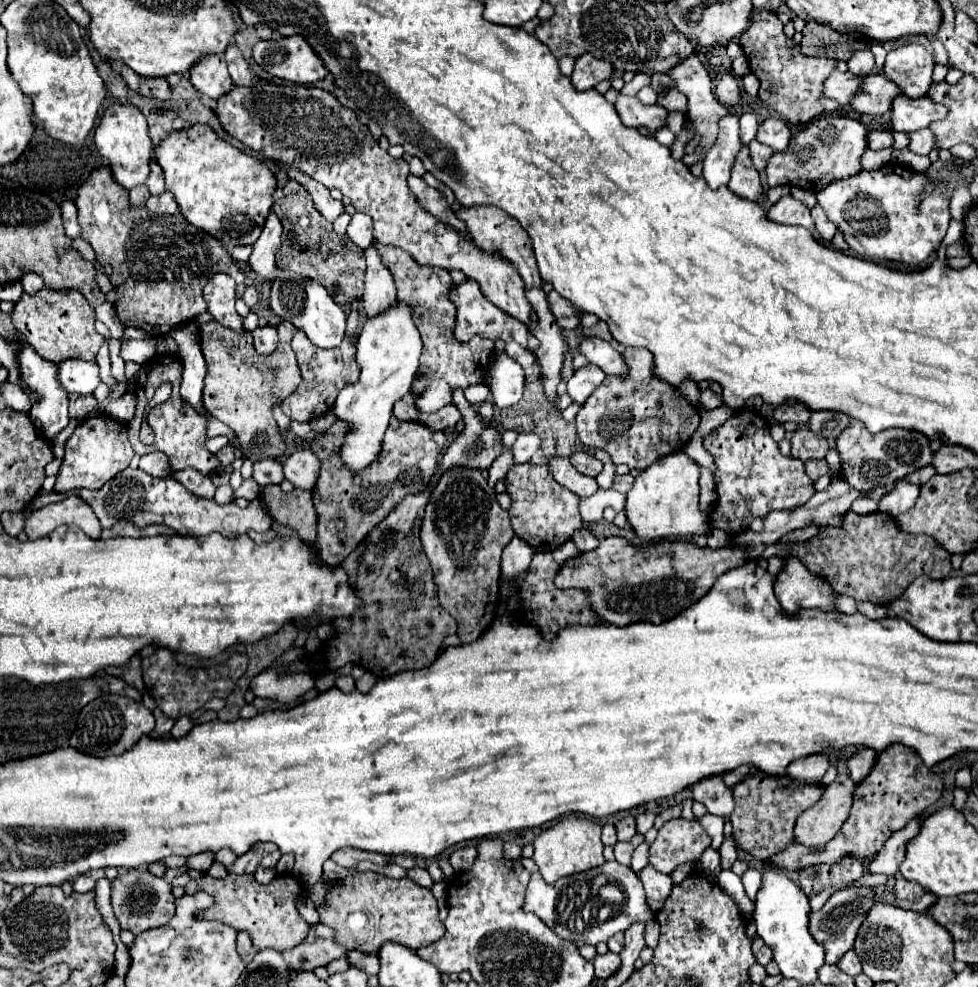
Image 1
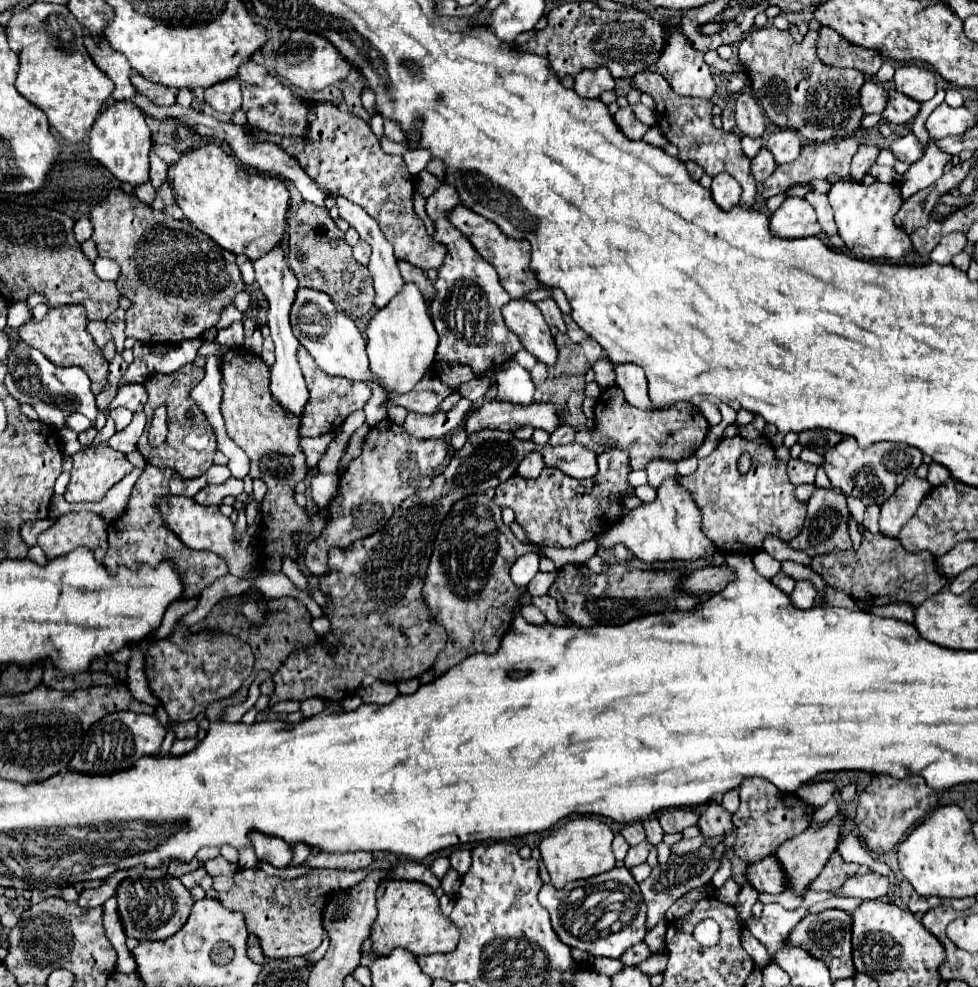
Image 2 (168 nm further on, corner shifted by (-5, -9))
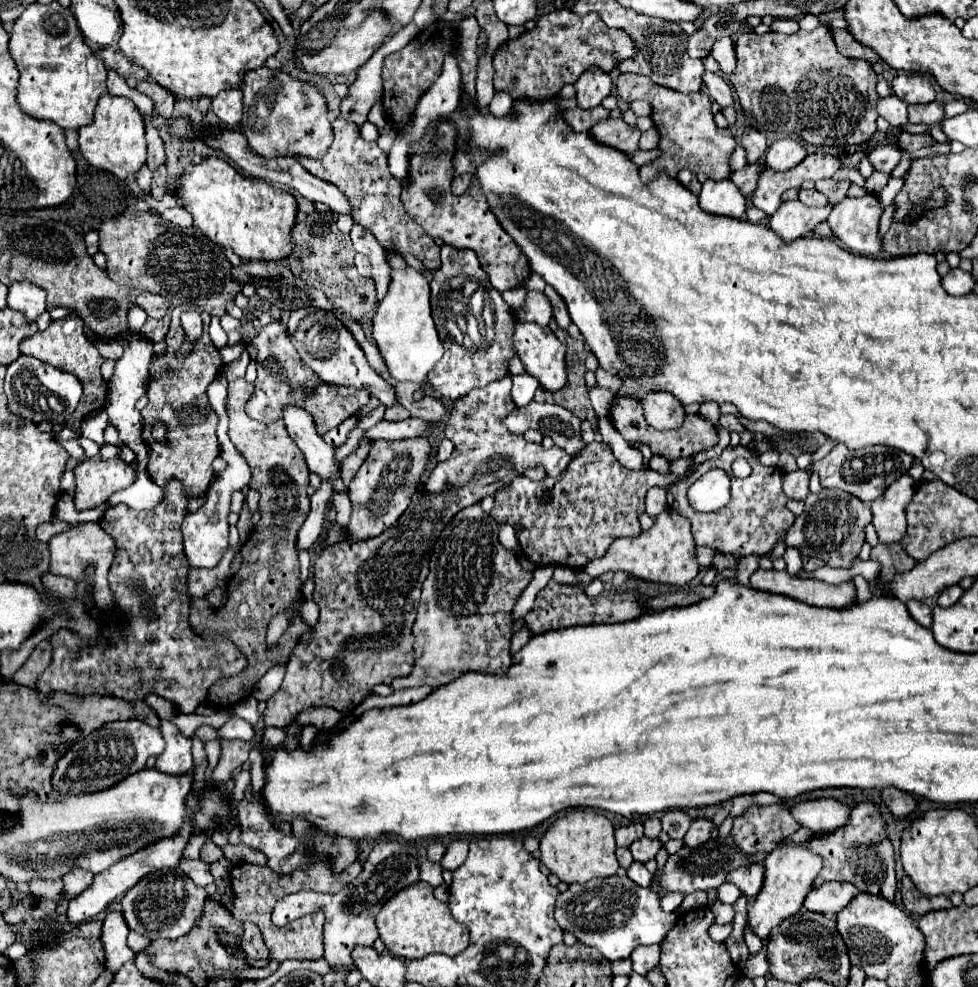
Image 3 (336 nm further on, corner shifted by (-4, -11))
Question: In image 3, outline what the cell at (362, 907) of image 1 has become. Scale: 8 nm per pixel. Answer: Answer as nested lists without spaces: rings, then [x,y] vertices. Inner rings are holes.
[[[416,882],[410,888],[396,892],[378,912],[376,928],[380,932],[380,940],[384,946],[398,958],[416,960],[428,954],[460,954],[470,944],[470,934],[464,924],[458,924],[446,902],[440,902],[432,894],[432,886],[428,882]]]

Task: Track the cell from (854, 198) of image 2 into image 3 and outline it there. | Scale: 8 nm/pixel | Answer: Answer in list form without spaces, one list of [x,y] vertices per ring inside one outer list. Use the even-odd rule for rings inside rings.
[[[866,194],[862,198],[846,196],[842,202],[834,204],[828,224],[838,240],[854,254],[874,256],[882,252],[882,236],[878,232],[882,216],[882,204],[876,194]]]

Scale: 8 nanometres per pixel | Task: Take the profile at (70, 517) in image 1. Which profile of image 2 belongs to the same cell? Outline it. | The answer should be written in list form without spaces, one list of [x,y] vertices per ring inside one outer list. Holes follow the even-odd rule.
[[[69,512],[39,536],[39,546],[49,560],[69,554],[79,546],[93,550],[95,560],[103,562],[107,552],[107,522],[93,512]]]

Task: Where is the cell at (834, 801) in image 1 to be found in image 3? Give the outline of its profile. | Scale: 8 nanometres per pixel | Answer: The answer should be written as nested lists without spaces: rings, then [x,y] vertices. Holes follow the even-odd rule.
[[[784,842],[774,852],[770,852],[764,860],[764,868],[766,868],[764,886],[762,886],[760,894],[756,896],[754,904],[748,906],[748,926],[760,938],[768,938],[772,928],[776,928],[782,920],[786,920],[788,916],[792,916],[794,912],[798,912],[802,908],[804,898],[810,892],[812,882],[818,876],[818,872],[822,870],[822,866],[824,866],[822,856],[806,850],[806,846],[802,846],[802,844]]]

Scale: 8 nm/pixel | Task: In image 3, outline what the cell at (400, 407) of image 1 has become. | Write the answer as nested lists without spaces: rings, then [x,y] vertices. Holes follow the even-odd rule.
[[[396,404],[396,406],[392,406],[392,408],[386,408],[386,414],[384,414],[384,418],[386,418],[386,420],[392,420],[392,422],[406,420],[408,416],[410,416],[408,410],[406,410],[404,406],[400,406],[400,404]]]

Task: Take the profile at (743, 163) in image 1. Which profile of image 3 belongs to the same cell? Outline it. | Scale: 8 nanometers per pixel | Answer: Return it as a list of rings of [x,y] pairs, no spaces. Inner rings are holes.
[[[620,74],[616,82],[618,94],[626,102],[646,100],[654,108],[654,126],[660,132],[660,148],[662,156],[652,164],[644,164],[640,168],[640,176],[644,182],[650,182],[660,170],[666,170],[672,178],[678,176],[680,170],[690,170],[694,174],[704,172],[712,180],[726,180],[730,178],[730,156],[736,148],[736,140],[730,130],[722,130],[714,124],[708,96],[704,92],[696,94],[680,94],[666,86],[654,84],[646,76],[638,74]]]

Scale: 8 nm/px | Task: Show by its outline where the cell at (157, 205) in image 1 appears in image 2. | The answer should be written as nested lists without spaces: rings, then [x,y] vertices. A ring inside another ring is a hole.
[[[165,182],[159,190],[157,190],[157,196],[153,200],[153,210],[165,210],[167,206],[173,206],[175,204],[175,198],[173,198],[173,190],[171,186]]]

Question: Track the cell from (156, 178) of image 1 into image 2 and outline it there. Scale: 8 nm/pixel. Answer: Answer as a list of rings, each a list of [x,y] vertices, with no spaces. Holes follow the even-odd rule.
[[[151,150],[151,172],[149,172],[149,178],[151,178],[151,184],[155,186],[155,188],[159,188],[163,182],[165,182],[165,178],[167,178],[167,164]]]

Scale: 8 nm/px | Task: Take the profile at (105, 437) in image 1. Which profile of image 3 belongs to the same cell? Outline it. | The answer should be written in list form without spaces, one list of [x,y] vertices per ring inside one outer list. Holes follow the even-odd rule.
[[[92,456],[82,460],[76,468],[76,494],[74,504],[78,510],[88,510],[104,500],[108,500],[114,492],[128,488],[134,482],[134,470],[120,456],[102,460],[100,456]]]

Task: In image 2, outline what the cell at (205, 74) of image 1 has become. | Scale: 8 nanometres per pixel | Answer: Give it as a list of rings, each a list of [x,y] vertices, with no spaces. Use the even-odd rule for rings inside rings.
[[[227,80],[227,82],[219,82],[211,88],[205,90],[205,102],[221,112],[221,114],[233,114],[235,110],[241,108],[241,88],[239,88],[239,80]]]

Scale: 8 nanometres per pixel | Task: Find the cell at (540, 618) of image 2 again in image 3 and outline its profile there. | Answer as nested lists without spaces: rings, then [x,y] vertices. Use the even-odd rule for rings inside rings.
[[[526,624],[518,632],[514,632],[514,636],[512,636],[512,654],[516,652],[516,648],[522,648],[530,640],[530,636],[532,636],[532,632]]]

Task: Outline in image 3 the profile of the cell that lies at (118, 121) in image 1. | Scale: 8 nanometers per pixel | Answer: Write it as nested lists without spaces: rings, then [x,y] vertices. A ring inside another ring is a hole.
[[[104,94],[98,100],[94,122],[90,126],[82,126],[78,130],[80,138],[80,152],[82,156],[96,168],[112,172],[118,178],[128,178],[132,174],[138,174],[140,168],[146,164],[146,138],[144,138],[144,118],[134,106],[132,100],[116,98],[110,94]]]

